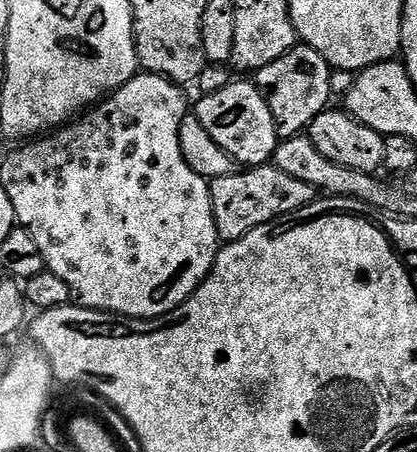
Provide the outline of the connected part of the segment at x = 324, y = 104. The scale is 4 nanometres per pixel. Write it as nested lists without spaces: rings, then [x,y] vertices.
[[[296,44],[292,50],[285,52],[285,56],[281,56],[281,60],[265,64],[265,68],[254,75],[255,85],[265,96],[269,112],[273,112],[280,139],[302,135],[311,127],[313,120],[332,105],[331,74],[333,75],[333,68],[323,59],[321,52]]]

